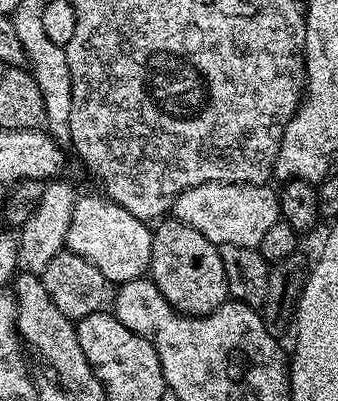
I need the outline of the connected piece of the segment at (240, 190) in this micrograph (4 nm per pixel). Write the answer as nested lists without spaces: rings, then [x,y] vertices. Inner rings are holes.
[[[203,184],[186,190],[176,199],[175,219],[194,226],[209,242],[217,246],[246,246],[259,249],[266,230],[280,219],[280,197],[263,184]]]

